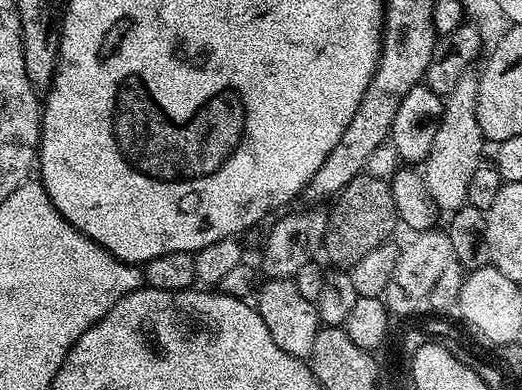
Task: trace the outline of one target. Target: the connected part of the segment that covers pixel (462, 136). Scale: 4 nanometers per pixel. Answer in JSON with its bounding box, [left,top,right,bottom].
[424,71,484,215]

